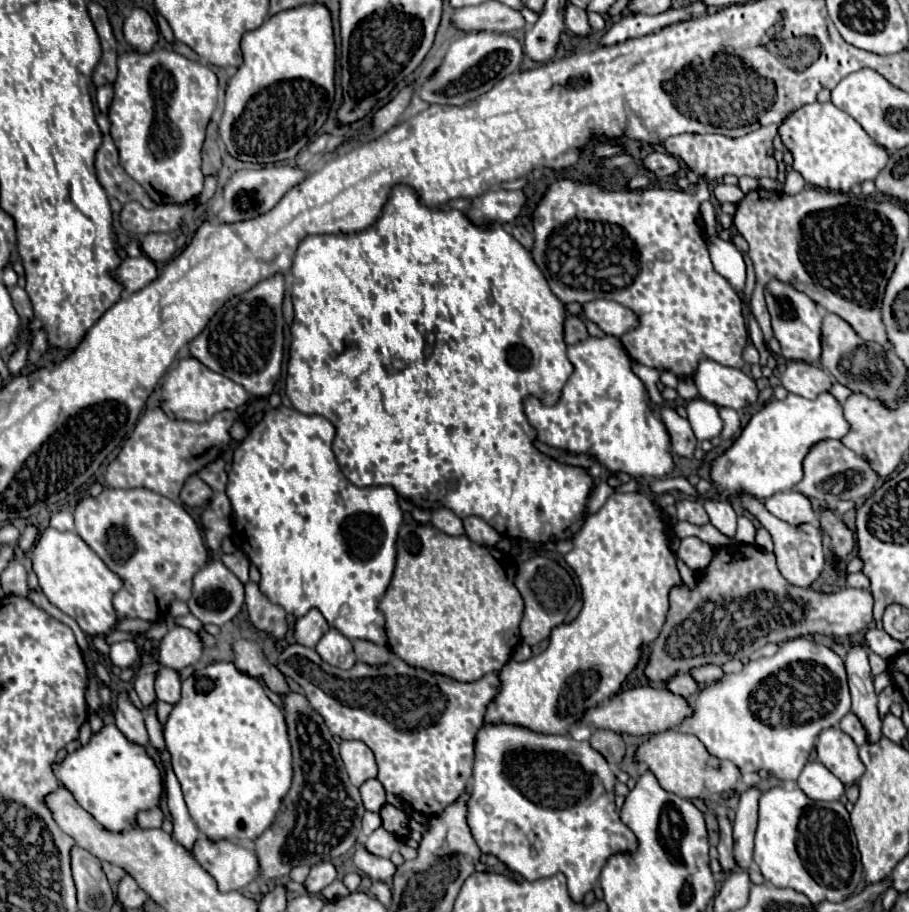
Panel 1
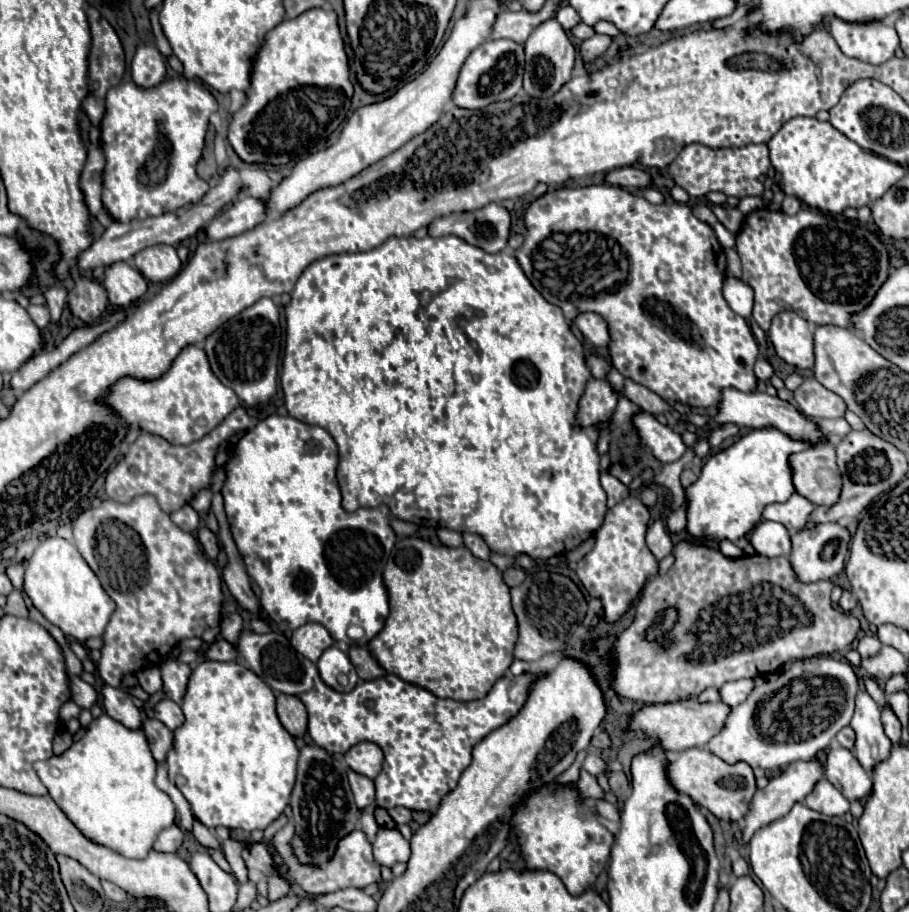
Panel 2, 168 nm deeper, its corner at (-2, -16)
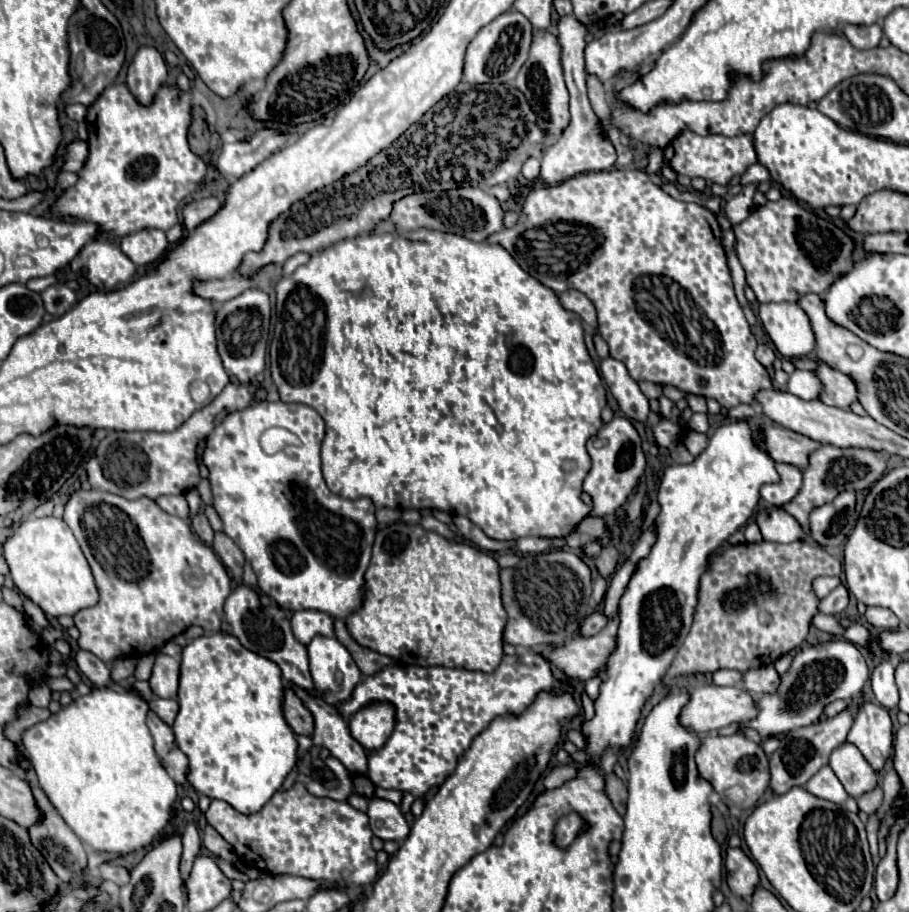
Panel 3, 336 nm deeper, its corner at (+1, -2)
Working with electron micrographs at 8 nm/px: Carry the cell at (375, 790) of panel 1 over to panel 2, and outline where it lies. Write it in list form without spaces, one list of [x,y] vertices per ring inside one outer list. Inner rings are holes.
[[[347,768],[347,772],[349,772],[349,784],[351,784],[351,790],[353,790],[357,808],[371,806],[375,802],[375,784],[373,784],[373,780],[369,780],[367,776],[361,776],[359,772],[353,772],[351,768]]]

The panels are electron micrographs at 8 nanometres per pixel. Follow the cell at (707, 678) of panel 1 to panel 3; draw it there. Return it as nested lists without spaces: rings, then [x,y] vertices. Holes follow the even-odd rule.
[[[772,664],[760,666],[760,668],[750,668],[742,674],[742,690],[746,690],[752,696],[770,692],[778,688],[778,672],[774,670]]]

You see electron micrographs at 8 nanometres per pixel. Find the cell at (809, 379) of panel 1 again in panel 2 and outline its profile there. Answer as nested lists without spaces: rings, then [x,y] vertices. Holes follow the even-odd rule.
[[[813,376],[805,378],[803,384],[795,390],[795,402],[805,414],[813,418],[843,418],[847,412],[845,400],[827,390]]]

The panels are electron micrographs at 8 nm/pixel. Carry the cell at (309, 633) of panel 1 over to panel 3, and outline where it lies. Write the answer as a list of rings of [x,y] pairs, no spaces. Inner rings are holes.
[[[300,610],[294,612],[292,616],[292,632],[302,642],[308,646],[314,636],[334,636],[334,620],[332,616],[318,612],[318,610]]]

